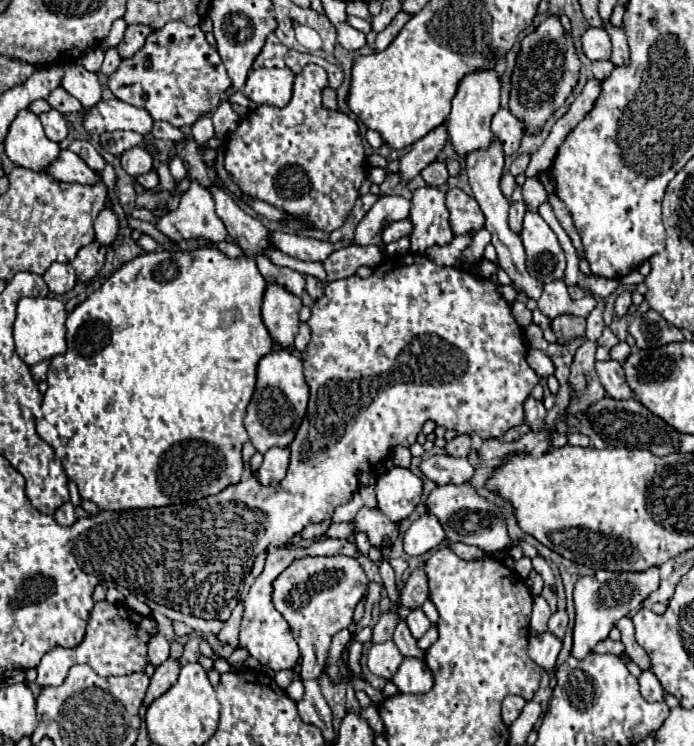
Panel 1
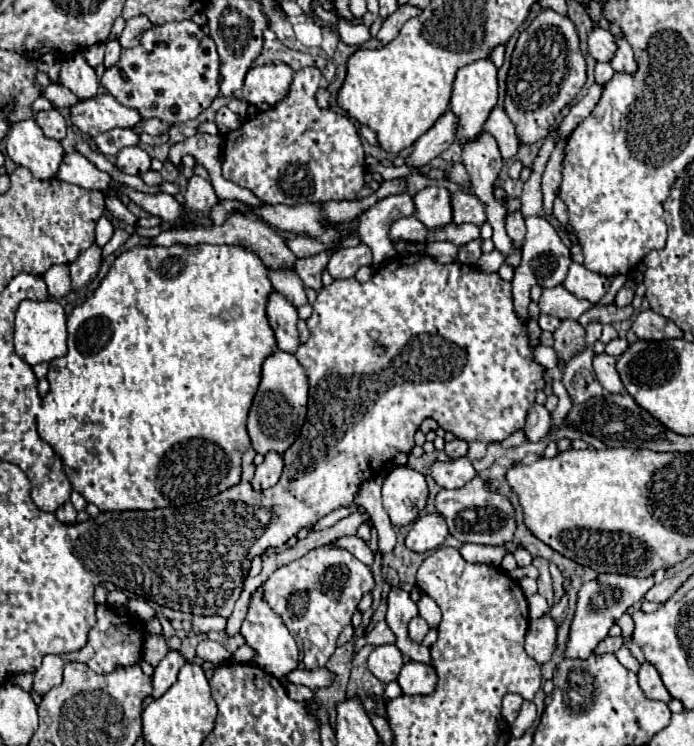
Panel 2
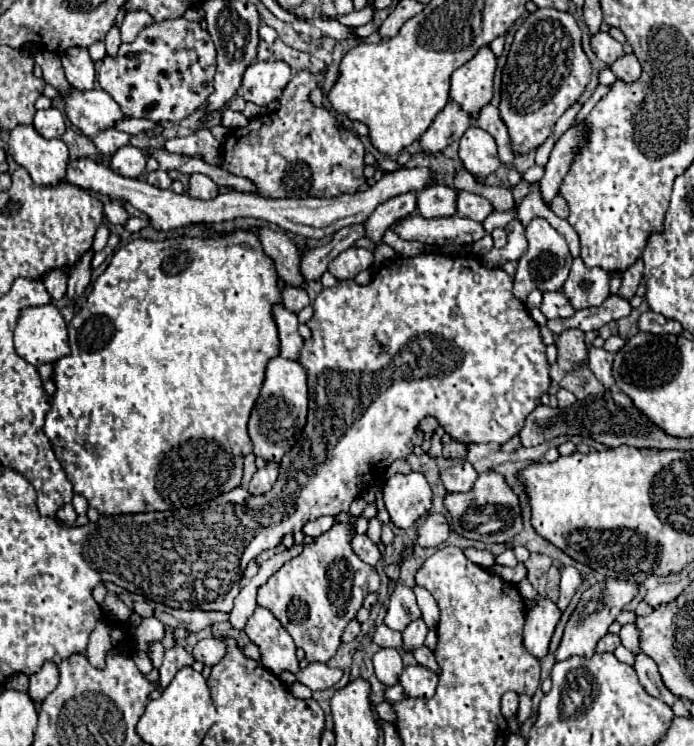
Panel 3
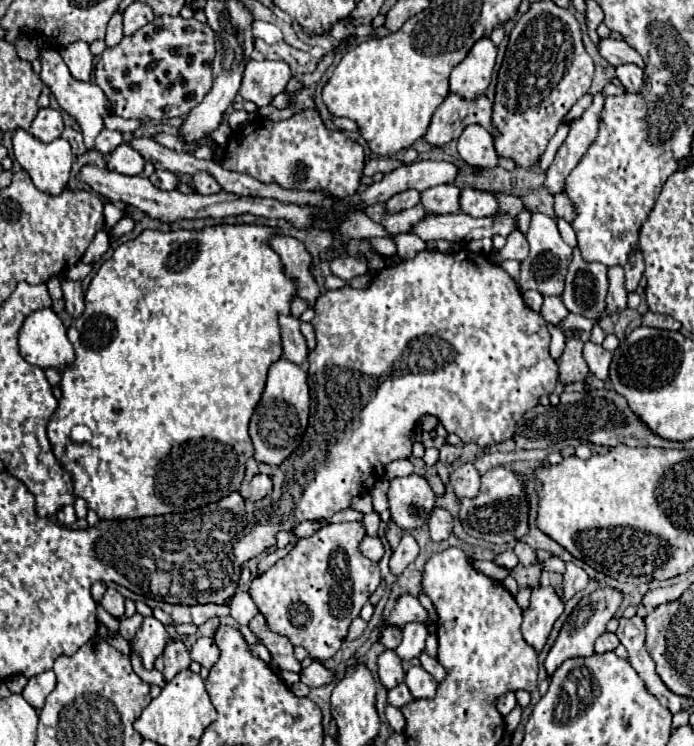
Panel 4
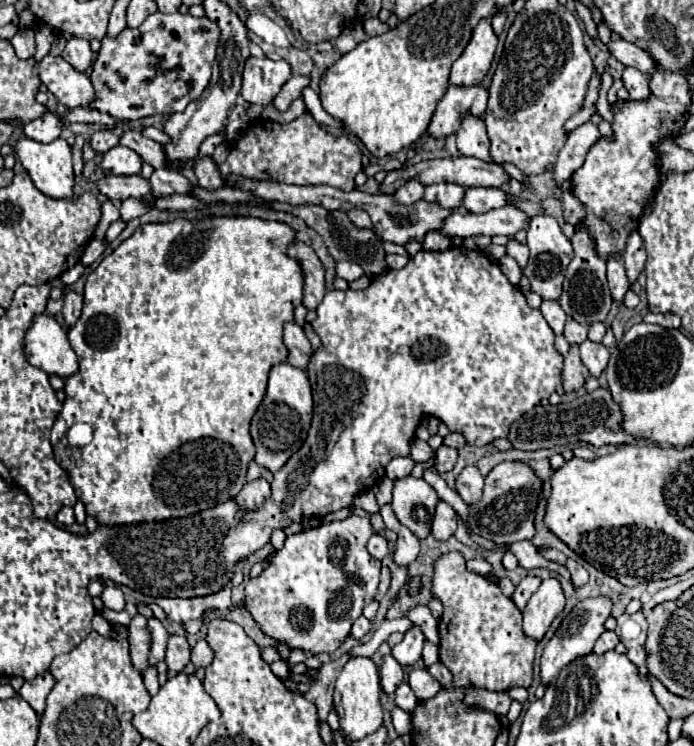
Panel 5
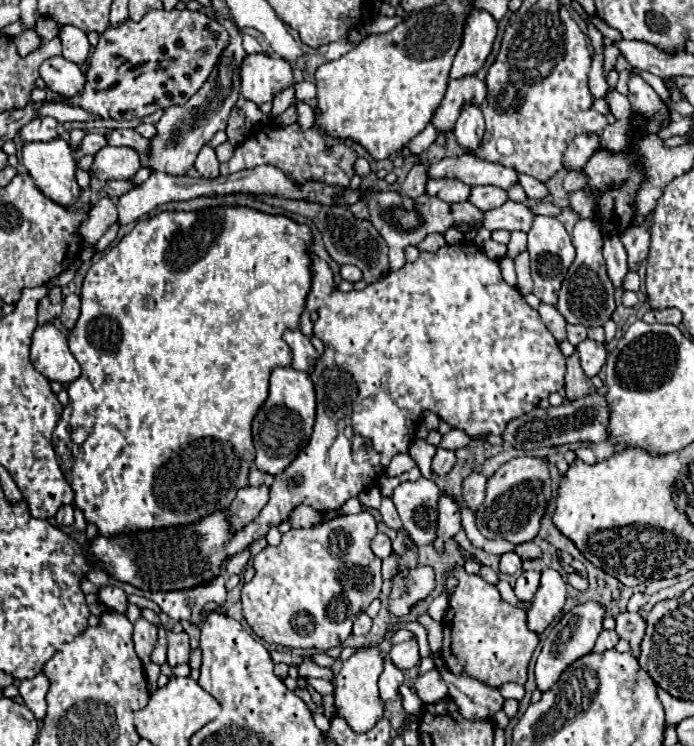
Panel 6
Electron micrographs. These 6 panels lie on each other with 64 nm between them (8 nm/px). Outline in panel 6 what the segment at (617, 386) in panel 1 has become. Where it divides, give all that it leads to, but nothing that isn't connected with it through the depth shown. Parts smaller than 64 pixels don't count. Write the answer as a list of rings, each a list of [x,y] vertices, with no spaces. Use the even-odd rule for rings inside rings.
[[[582,340],[578,346],[578,356],[580,356],[580,364],[586,376],[596,376],[600,372],[600,368],[606,362],[606,348],[600,342],[594,340]]]

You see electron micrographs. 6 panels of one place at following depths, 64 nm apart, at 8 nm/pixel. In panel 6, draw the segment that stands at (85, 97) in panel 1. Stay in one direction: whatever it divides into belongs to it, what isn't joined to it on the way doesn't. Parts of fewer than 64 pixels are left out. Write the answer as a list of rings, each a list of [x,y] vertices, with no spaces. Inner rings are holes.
[[[64,24],[58,30],[58,38],[62,42],[62,54],[66,60],[82,64],[88,58],[90,44],[88,44],[86,34],[80,28],[76,28],[72,24]]]

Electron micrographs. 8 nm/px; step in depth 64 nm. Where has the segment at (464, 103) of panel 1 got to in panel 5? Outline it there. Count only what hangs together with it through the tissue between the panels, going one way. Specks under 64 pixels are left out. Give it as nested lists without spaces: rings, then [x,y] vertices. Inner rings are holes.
[[[482,18],[460,58],[452,64],[450,84],[480,84],[488,72],[496,50],[496,34],[488,18]]]

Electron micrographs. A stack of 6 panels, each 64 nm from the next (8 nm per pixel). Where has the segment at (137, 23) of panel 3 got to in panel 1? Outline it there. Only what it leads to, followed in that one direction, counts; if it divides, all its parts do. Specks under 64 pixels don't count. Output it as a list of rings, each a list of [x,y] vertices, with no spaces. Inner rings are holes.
[[[132,24],[126,28],[124,32],[124,38],[122,42],[118,44],[118,50],[120,50],[120,56],[134,56],[136,50],[140,50],[144,46],[144,40],[148,36],[148,32],[152,32],[150,26],[146,24]]]

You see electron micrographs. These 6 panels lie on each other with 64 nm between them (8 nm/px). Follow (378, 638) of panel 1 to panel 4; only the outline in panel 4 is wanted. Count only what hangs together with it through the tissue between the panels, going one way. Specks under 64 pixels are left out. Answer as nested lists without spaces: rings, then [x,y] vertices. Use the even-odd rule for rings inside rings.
[[[386,628],[386,630],[382,632],[382,636],[380,636],[380,642],[382,642],[386,648],[390,648],[390,650],[394,650],[394,648],[400,644],[400,640],[402,640],[400,630],[390,630],[390,628]]]

